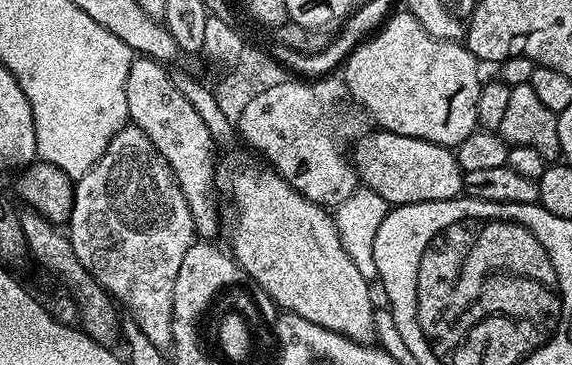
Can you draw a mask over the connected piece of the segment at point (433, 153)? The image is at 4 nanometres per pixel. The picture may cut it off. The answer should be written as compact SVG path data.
M373 132L359 139L352 152L352 164L358 170L359 182L365 188L376 191L387 206L447 201L463 196L463 169L458 165L453 148L428 143L424 139L412 139L408 135Z

